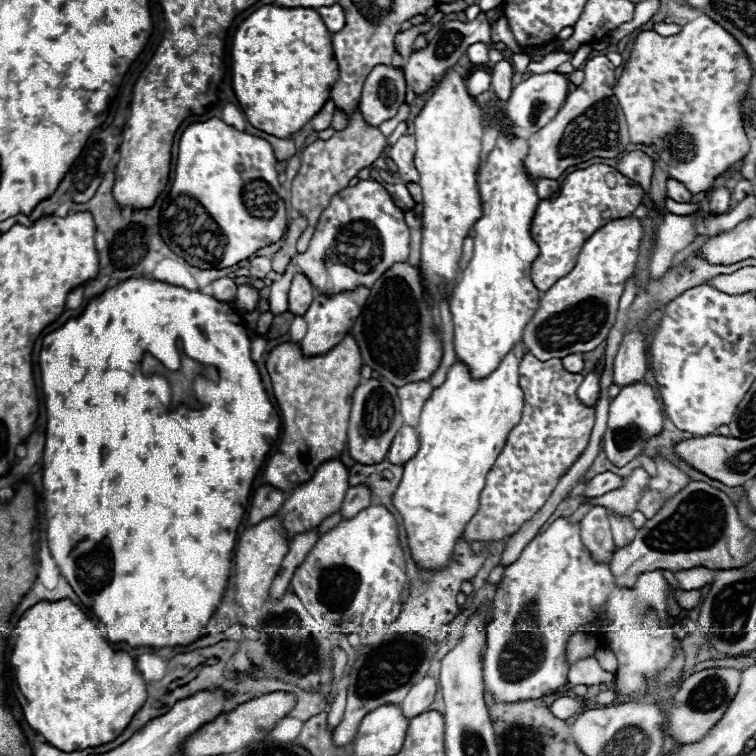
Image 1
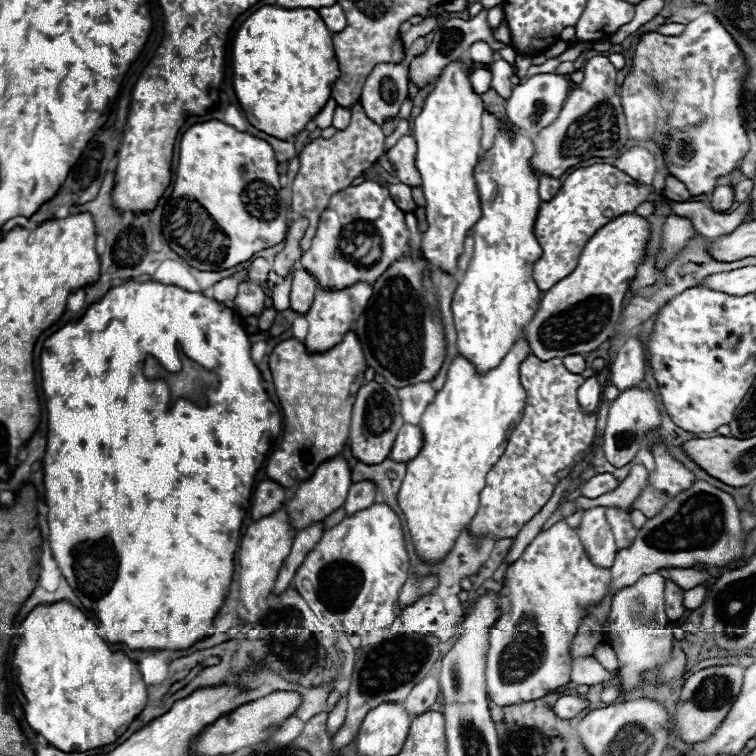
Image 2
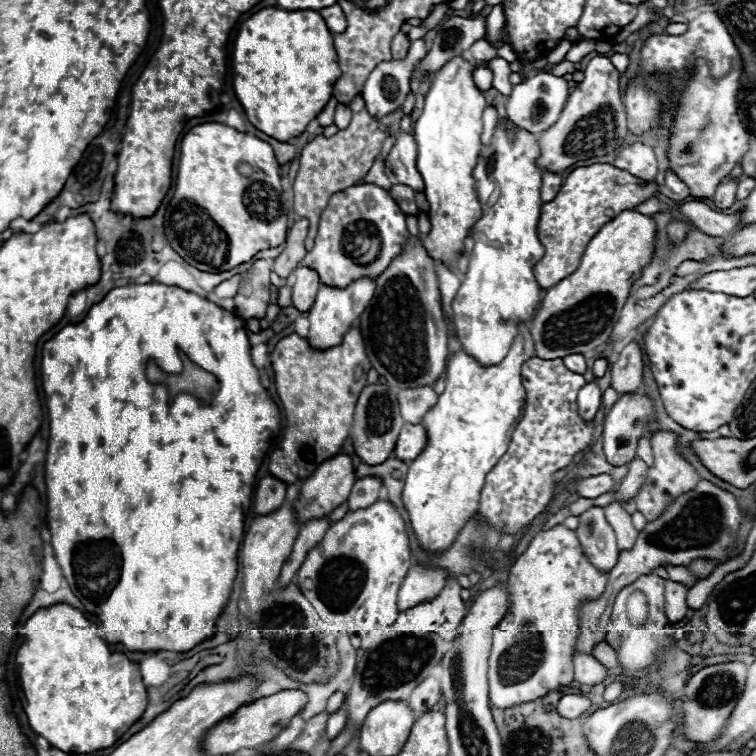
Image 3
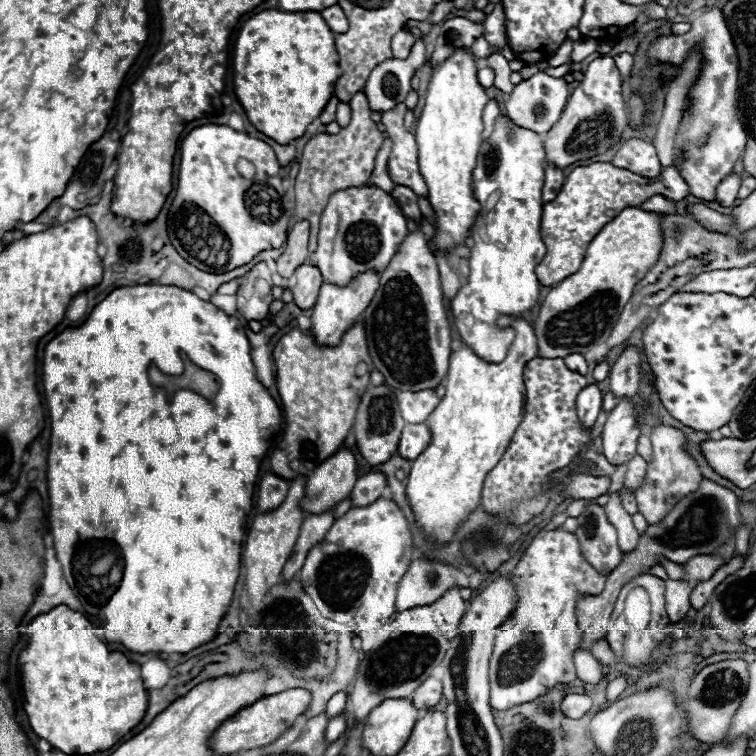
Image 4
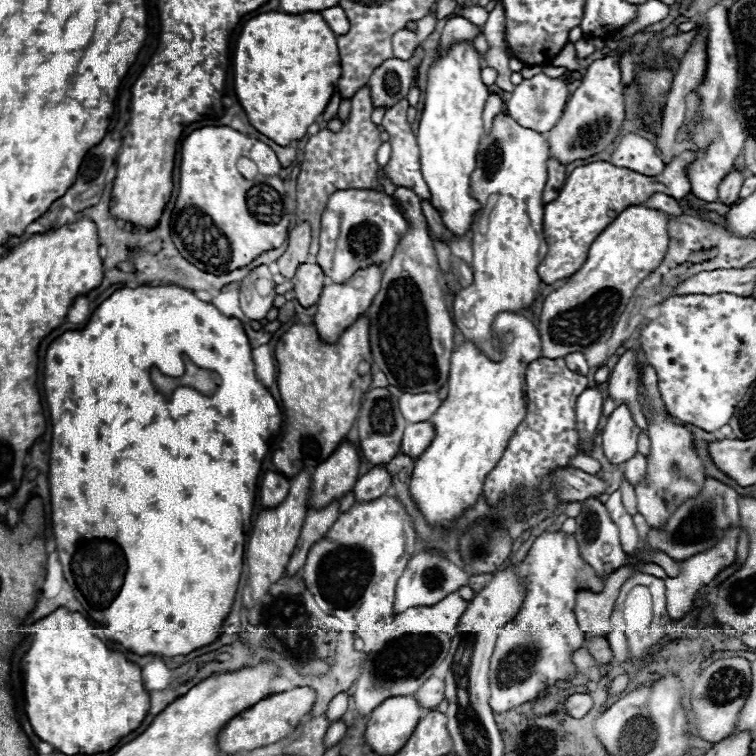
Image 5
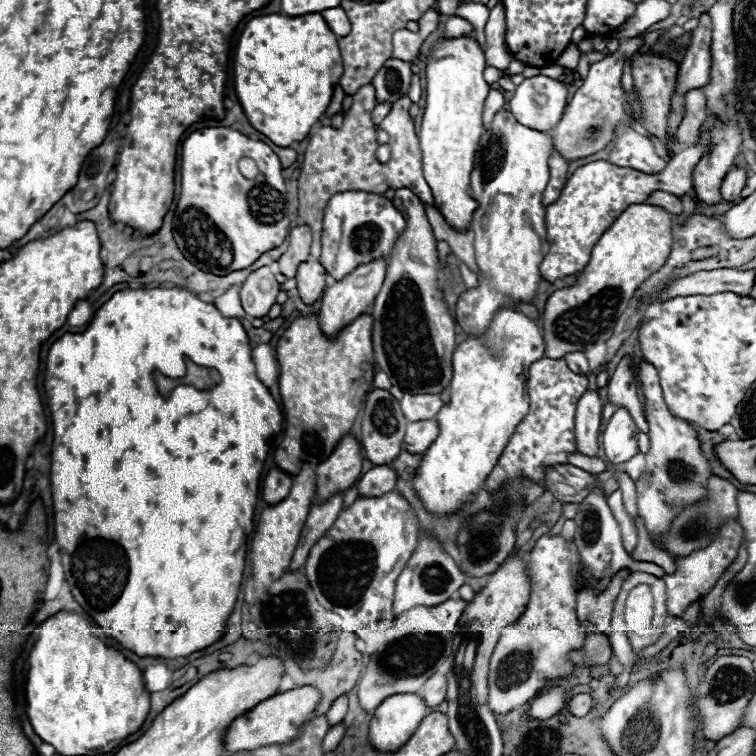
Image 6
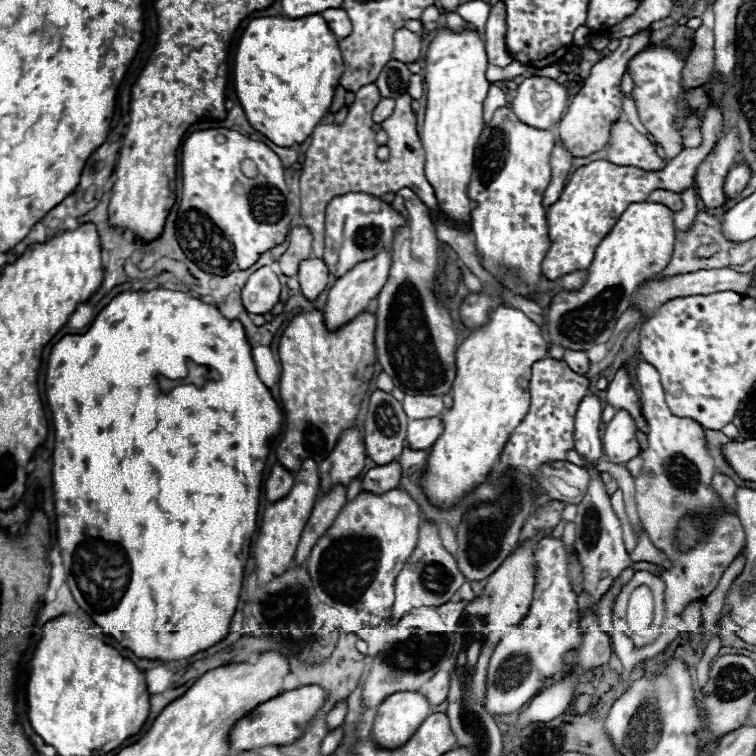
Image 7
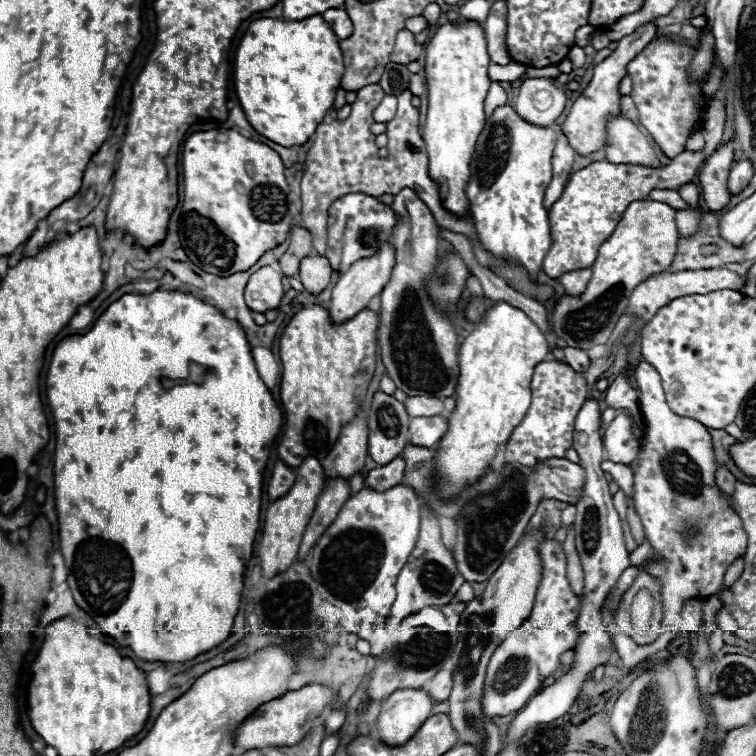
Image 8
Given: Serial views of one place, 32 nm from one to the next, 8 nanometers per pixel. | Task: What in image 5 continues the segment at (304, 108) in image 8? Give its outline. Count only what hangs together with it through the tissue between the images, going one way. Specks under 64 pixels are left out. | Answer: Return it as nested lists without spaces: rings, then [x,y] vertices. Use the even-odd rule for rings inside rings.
[[[264,12],[250,18],[242,26],[232,62],[234,90],[250,124],[280,146],[288,146],[292,140],[300,140],[306,134],[308,126],[328,106],[336,82],[342,74],[336,36],[318,12],[304,12],[304,14]]]

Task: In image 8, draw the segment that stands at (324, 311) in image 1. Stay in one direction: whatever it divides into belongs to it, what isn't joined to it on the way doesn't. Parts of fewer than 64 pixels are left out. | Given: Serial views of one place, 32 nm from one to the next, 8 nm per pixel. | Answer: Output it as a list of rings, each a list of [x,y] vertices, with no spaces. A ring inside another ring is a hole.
[[[384,244],[372,258],[362,258],[356,264],[350,266],[350,270],[346,274],[342,274],[336,282],[336,286],[332,288],[332,298],[330,298],[330,306],[328,306],[328,314],[332,324],[340,324],[346,322],[348,318],[352,318],[352,314],[358,314],[360,310],[364,310],[368,306],[368,302],[382,292],[382,288],[386,286],[390,274],[394,268],[394,246],[392,244]]]

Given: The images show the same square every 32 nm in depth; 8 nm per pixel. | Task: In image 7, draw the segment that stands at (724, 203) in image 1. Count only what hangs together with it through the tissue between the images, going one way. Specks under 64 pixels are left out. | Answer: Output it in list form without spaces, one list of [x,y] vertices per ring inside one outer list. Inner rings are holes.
[[[738,164],[738,166],[734,166],[734,168],[728,172],[726,180],[724,180],[724,196],[726,196],[728,200],[738,198],[740,192],[746,188],[748,180],[750,180],[750,168],[748,168],[748,164]]]

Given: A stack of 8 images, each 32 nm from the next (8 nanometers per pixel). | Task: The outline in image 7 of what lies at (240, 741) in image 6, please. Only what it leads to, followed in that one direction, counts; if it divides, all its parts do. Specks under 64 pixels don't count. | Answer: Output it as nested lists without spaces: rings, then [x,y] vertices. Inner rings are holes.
[[[302,686],[296,690],[288,690],[280,696],[274,696],[262,704],[258,704],[250,714],[240,718],[228,736],[230,750],[242,752],[242,750],[256,750],[264,746],[286,746],[296,742],[306,726],[312,722],[312,718],[318,714],[320,706],[324,704],[324,690],[318,686]]]

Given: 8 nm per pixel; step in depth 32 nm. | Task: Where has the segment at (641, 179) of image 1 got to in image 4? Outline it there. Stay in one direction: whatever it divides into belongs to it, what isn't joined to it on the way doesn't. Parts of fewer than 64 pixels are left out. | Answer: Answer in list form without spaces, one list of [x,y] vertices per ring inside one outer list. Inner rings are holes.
[[[638,138],[622,142],[612,164],[640,174],[642,178],[656,178],[660,174],[660,162],[654,146]]]

